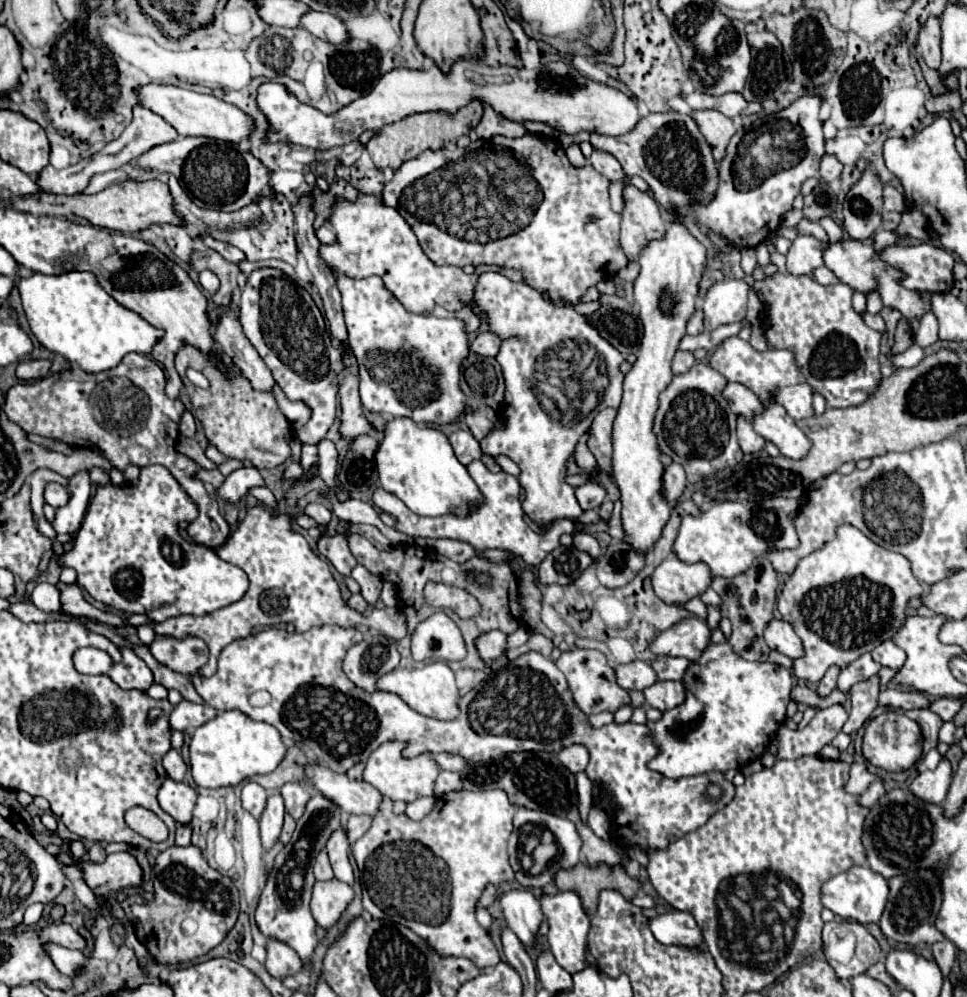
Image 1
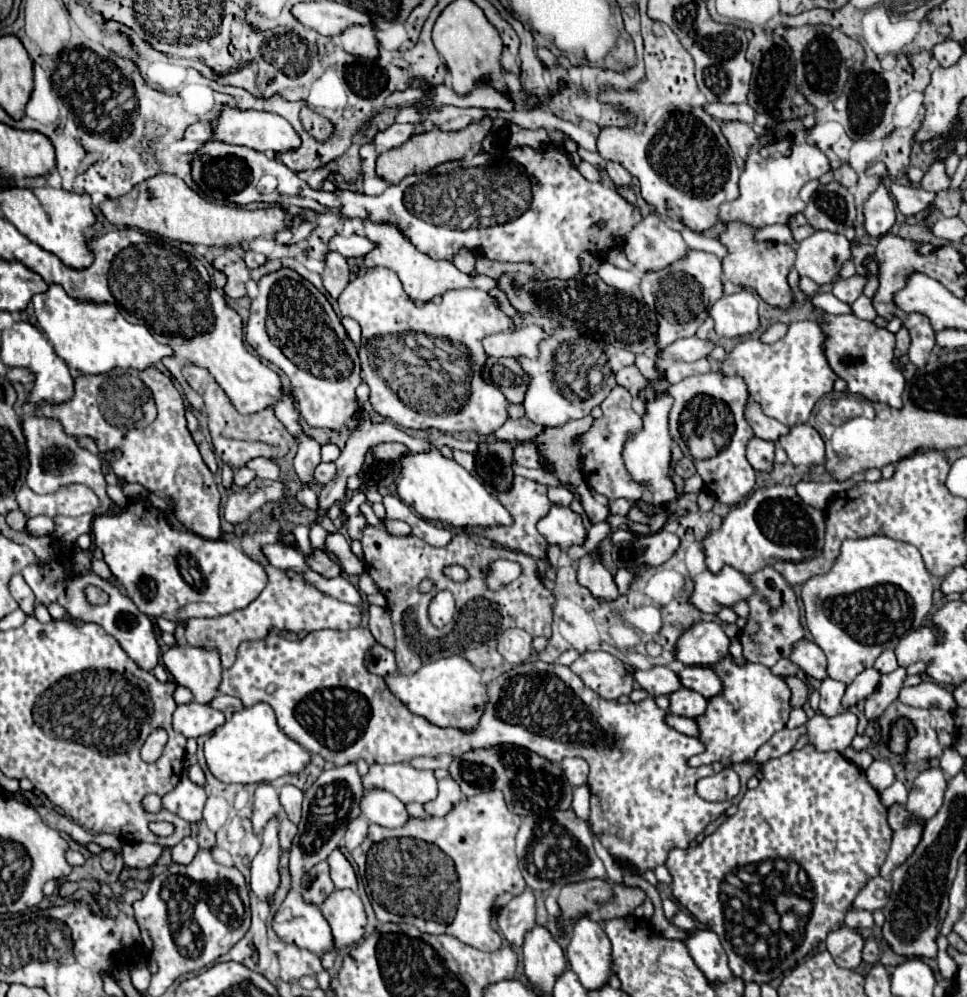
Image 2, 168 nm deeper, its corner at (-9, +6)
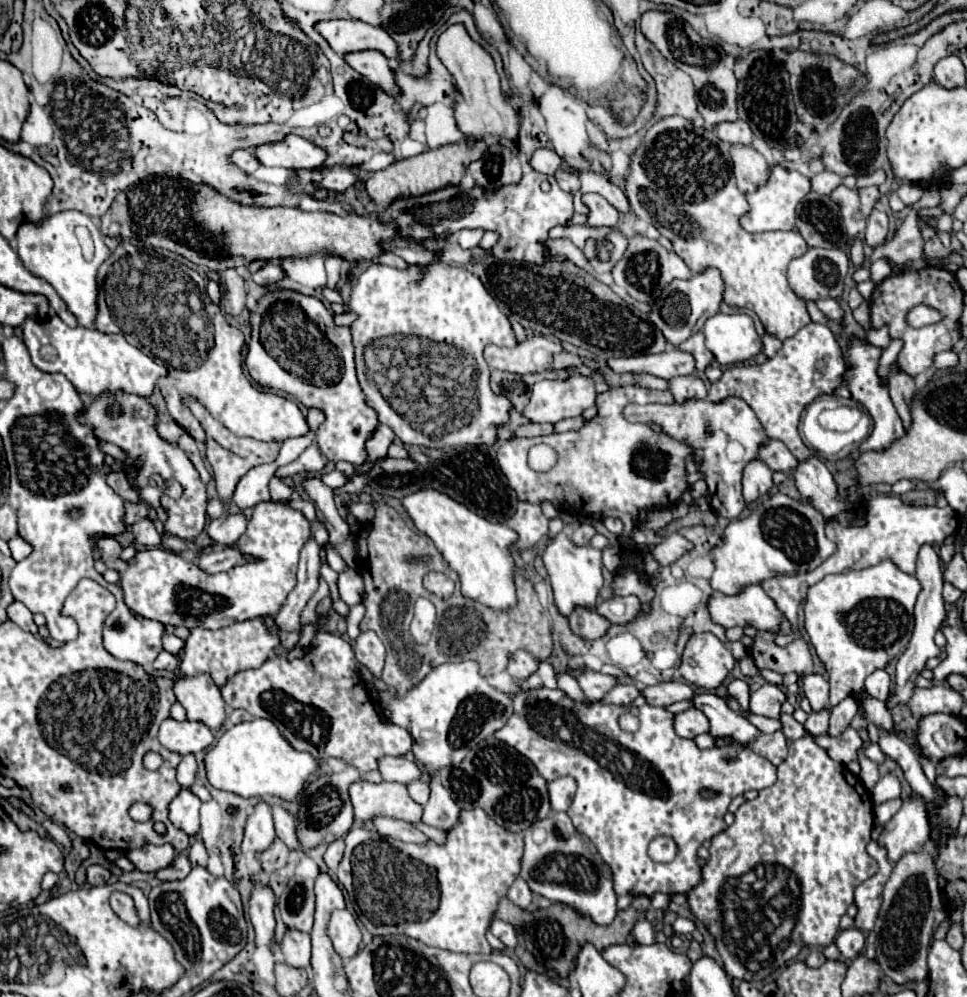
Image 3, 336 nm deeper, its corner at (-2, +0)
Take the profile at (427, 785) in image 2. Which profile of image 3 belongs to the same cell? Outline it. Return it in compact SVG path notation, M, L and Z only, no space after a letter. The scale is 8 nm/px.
M355 781L349 787L349 795L355 809L355 819L359 821L371 821L375 815L387 815L417 823L423 815L423 805L411 799L407 785L403 783Z

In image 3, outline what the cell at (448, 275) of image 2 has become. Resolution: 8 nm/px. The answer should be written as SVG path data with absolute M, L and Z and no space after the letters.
M381 253L377 257L377 263L381 265L389 265L389 267L395 267L395 269L409 269L409 263L405 263L401 257L393 255L393 253Z

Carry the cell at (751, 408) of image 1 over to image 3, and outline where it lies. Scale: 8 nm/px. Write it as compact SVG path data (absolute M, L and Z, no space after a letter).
M767 439L759 445L759 459L765 461L773 471L791 471L797 465L797 459L789 453L783 441Z

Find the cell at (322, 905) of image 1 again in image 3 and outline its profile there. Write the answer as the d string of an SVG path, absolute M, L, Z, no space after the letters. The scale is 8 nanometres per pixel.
M335 909L327 925L327 937L331 939L335 953L343 959L353 957L361 945L361 931L355 917L347 909Z

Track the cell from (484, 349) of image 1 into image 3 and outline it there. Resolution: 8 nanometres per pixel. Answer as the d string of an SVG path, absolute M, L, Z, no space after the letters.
M531 335L515 347L485 347L485 361L491 369L509 371L509 373L541 373L551 369L553 355L561 351L559 343L553 343L541 335Z

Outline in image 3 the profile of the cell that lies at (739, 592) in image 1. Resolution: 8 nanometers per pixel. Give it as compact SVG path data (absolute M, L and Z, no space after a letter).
M789 619L781 621L777 633L757 631L753 645L749 647L749 657L753 659L757 669L773 669L781 675L789 671L795 671L797 675L805 675L813 671L813 661L805 639L795 637L785 647L779 647L775 643L779 635L791 635L791 633L793 633L793 625Z

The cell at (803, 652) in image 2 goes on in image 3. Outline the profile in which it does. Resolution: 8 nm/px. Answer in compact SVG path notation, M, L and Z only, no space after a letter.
M807 673L801 677L801 685L805 691L805 697L809 699L813 711L821 711L829 707L829 683L819 673Z

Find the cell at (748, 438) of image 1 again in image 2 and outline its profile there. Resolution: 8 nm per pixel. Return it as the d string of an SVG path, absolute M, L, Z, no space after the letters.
M754 437L748 443L746 457L748 457L748 463L754 467L754 471L770 473L774 467L774 443Z

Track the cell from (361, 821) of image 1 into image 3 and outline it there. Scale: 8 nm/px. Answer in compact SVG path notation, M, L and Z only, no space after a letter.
M337 839L337 841L333 841L333 843L329 845L329 849L327 849L327 853L325 853L325 863L327 863L329 871L335 871L335 869L337 869L337 865L339 865L341 859L343 859L343 851L345 851L345 841L343 841L343 839Z

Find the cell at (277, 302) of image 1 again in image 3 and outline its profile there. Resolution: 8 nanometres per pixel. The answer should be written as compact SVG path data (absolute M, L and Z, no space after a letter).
M291 289L267 291L257 301L251 319L253 331L245 359L251 379L293 395L307 409L321 409L325 413L325 421L317 429L321 453L333 463L345 459L361 465L365 461L365 439L379 421L375 411L365 405L355 377L349 327L337 327L319 299Z

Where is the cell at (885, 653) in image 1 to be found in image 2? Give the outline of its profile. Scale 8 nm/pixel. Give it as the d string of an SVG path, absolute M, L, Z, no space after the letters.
M884 651L878 659L876 659L876 663L874 663L874 667L876 667L876 671L880 671L882 675L886 675L886 673L892 673L896 667L898 667L898 663L896 663L896 657L894 657L894 651Z

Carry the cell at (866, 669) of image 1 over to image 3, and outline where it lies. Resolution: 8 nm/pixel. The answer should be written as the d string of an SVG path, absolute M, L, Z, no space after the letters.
M847 697L845 701L841 701L839 705L835 705L831 709L831 725L829 725L829 735L841 735L845 731L845 727L851 723L851 719L855 717L855 713L859 711L859 703L855 697Z

